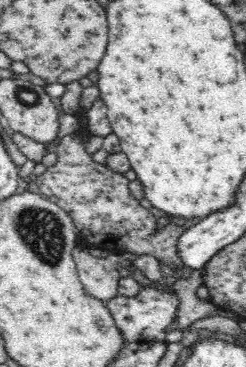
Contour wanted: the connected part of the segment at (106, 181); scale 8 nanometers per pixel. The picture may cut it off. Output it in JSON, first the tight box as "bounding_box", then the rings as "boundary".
{"bounding_box":[34,134,187,274],"boundary":[[[75,134],[62,137],[56,147],[58,159],[55,164],[34,178],[41,195],[70,214],[79,245],[111,253],[127,252],[137,257],[150,254],[163,266],[169,266],[179,274],[185,272],[187,265],[181,261],[177,242],[187,228],[171,222],[159,229],[158,218],[131,194],[127,176],[109,169],[106,164],[93,161],[83,144],[84,141]]]}

